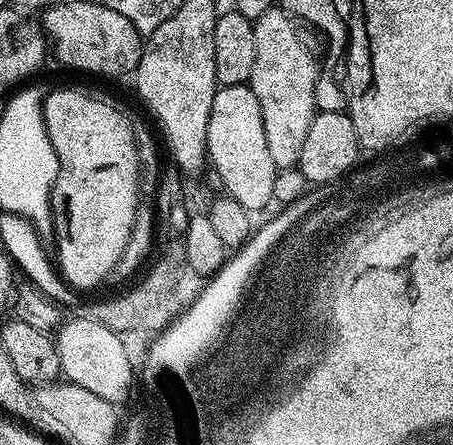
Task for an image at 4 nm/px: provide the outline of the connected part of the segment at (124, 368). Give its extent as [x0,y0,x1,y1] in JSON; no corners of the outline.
[54,317,133,404]

